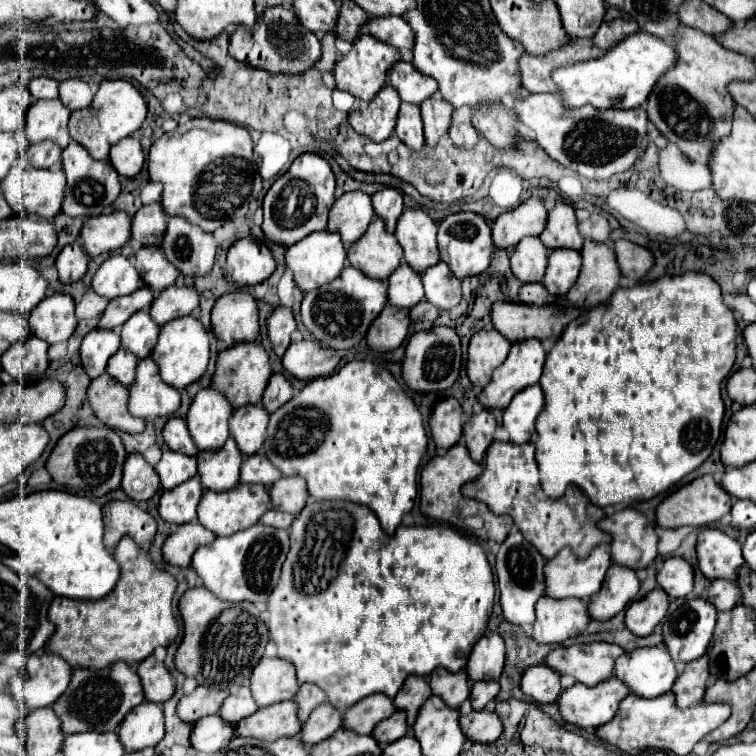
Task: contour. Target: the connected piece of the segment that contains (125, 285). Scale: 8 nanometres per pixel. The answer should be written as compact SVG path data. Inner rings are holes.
M118 254L102 262L98 272L92 278L92 288L96 294L106 298L118 298L132 294L140 288L140 274L136 272L130 258Z

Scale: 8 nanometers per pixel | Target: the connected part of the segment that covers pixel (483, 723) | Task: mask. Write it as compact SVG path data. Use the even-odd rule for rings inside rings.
M486 710L470 712L468 716L462 716L460 726L472 742L482 742L482 744L496 742L500 732L504 732L502 720L494 712L486 712Z

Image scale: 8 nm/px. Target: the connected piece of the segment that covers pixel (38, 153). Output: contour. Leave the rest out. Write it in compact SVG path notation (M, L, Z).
M50 140L46 142L38 142L38 144L30 144L28 152L26 152L30 166L34 168L52 168L52 166L60 166L62 160L62 148L52 144Z

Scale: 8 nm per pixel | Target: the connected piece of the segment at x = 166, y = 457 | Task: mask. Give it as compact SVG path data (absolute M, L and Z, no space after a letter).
M164 450L160 462L156 464L156 472L164 490L176 488L178 484L196 476L196 458L174 450Z

